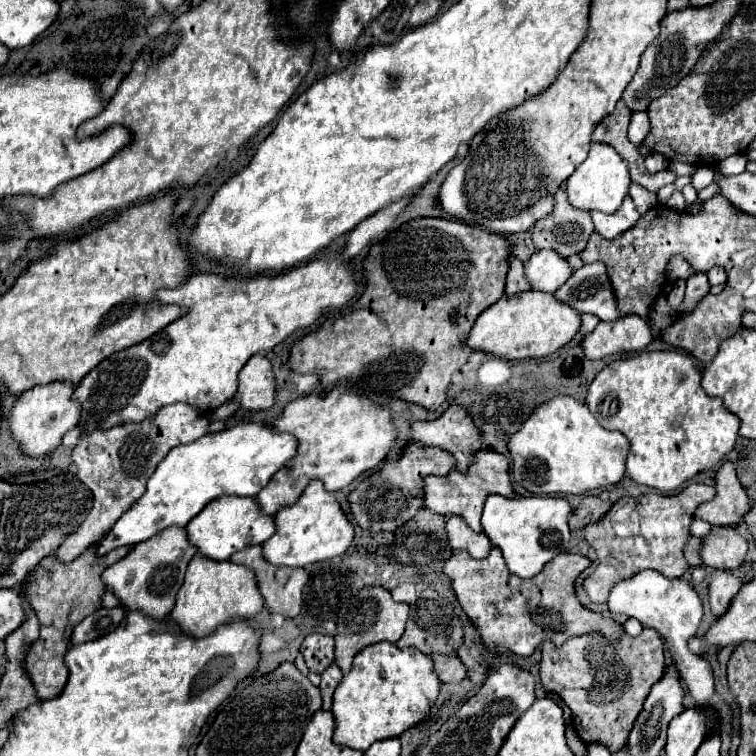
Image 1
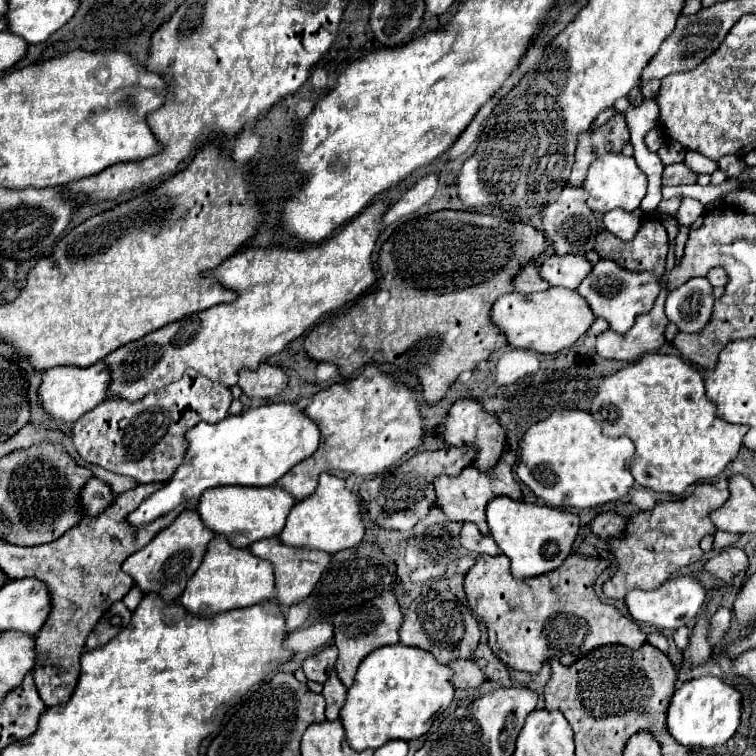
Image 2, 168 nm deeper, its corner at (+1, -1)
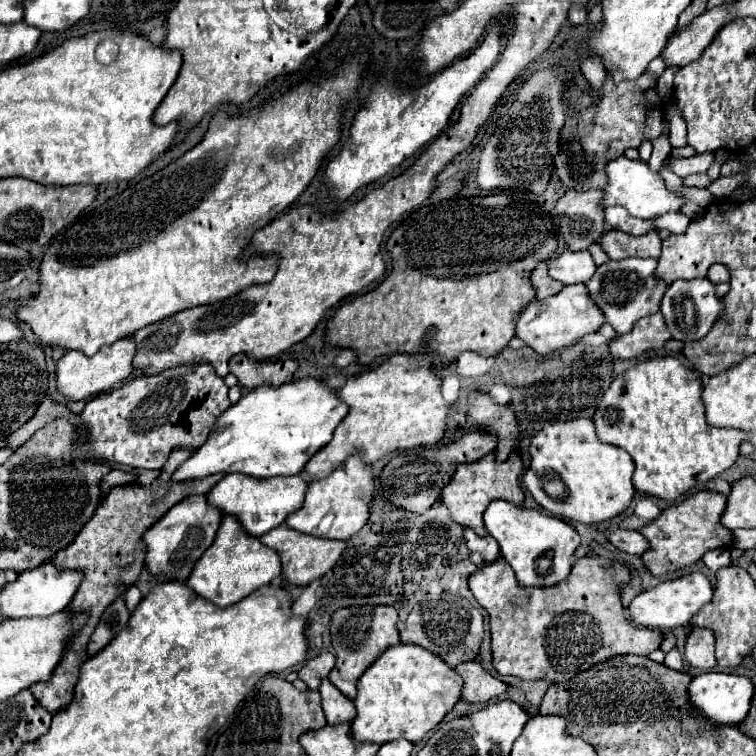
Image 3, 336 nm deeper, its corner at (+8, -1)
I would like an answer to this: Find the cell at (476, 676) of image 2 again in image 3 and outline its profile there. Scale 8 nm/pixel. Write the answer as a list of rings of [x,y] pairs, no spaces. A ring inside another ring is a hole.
[[[479,660],[459,664],[455,670],[465,680],[465,686],[463,686],[463,700],[465,702],[471,702],[471,704],[489,702],[491,698],[497,698],[497,696],[505,694],[507,688],[509,688],[505,682],[491,676],[481,666]]]

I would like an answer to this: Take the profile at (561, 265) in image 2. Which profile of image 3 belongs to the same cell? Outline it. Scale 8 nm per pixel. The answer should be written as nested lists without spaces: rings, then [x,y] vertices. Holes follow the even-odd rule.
[[[567,250],[553,260],[549,274],[563,284],[581,284],[591,280],[595,270],[597,270],[597,264],[593,262],[589,250],[581,250],[581,252]]]

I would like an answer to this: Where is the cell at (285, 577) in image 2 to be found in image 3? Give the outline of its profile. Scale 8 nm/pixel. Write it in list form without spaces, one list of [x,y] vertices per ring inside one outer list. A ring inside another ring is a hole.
[[[281,524],[271,532],[263,534],[261,542],[279,552],[281,564],[283,564],[283,576],[287,578],[289,584],[297,584],[297,586],[307,586],[315,578],[329,572],[339,560],[341,552],[347,548],[347,542],[343,540],[321,540],[315,536],[305,536],[303,532],[293,532],[287,524]]]

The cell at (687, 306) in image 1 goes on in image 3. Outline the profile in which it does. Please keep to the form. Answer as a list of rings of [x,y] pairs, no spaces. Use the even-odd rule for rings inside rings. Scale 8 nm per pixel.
[[[707,278],[677,280],[669,286],[669,290],[663,296],[661,314],[675,340],[693,342],[701,340],[713,328],[713,324],[723,316],[723,300],[715,294],[715,284]]]

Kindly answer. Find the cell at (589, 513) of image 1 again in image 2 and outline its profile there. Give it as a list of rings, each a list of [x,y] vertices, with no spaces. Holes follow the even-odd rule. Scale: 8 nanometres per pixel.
[[[608,510],[608,512],[600,512],[600,514],[596,514],[594,518],[592,518],[592,522],[590,522],[590,530],[598,536],[598,538],[602,538],[602,540],[608,540],[608,538],[612,538],[612,536],[620,536],[622,532],[624,532],[624,518],[622,516],[618,516],[614,510]]]

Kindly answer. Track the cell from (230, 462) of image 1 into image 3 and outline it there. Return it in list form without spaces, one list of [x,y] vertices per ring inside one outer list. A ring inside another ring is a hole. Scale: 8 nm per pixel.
[[[301,378],[281,386],[263,384],[261,388],[247,392],[219,416],[209,440],[179,466],[173,474],[173,482],[197,480],[219,472],[241,472],[253,478],[299,474],[309,458],[329,444],[333,430],[347,412],[347,404],[323,380]]]

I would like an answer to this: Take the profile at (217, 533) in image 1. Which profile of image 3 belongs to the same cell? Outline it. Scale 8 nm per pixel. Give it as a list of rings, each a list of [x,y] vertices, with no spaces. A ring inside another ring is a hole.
[[[225,476],[207,494],[207,500],[221,512],[237,516],[249,534],[263,536],[271,528],[283,524],[289,514],[301,508],[305,492],[307,482],[301,476],[287,476],[285,480],[249,480],[249,476]]]

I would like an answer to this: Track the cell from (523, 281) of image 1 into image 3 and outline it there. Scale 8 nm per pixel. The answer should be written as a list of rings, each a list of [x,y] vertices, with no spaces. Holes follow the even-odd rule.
[[[541,262],[541,264],[533,270],[531,282],[533,282],[535,290],[537,290],[537,300],[545,300],[545,298],[549,298],[549,296],[555,296],[555,294],[563,288],[563,284],[561,284],[559,280],[553,280],[553,278],[549,276],[549,264],[547,264],[547,262]]]

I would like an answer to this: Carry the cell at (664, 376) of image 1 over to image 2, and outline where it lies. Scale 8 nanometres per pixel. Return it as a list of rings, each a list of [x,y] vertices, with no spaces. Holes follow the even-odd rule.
[[[644,354],[634,364],[628,364],[604,378],[594,396],[590,414],[606,436],[628,436],[634,442],[636,450],[630,468],[634,480],[644,488],[668,494],[682,494],[690,484],[718,476],[728,462],[736,458],[742,438],[748,432],[746,424],[730,424],[716,414],[716,404],[706,398],[702,374],[694,366],[686,364],[684,358],[672,354]]]

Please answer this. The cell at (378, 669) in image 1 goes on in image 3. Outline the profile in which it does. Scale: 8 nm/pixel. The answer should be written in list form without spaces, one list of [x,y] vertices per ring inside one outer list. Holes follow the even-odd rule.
[[[397,644],[385,650],[357,682],[357,716],[351,722],[353,736],[359,742],[369,740],[377,744],[399,738],[419,742],[453,710],[457,700],[461,698],[461,688],[461,676],[439,656],[433,656],[433,652],[425,652],[425,648],[421,646]]]

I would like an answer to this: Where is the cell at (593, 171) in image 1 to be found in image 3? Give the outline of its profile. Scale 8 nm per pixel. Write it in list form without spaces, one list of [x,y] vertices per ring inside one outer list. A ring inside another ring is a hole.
[[[625,156],[613,160],[607,164],[607,178],[609,184],[605,186],[605,198],[603,198],[603,206],[625,206],[633,216],[639,218],[657,218],[661,214],[667,212],[679,212],[679,208],[683,206],[683,194],[667,190],[665,182],[661,180],[659,174],[651,172],[649,166],[641,160],[629,160]]]

